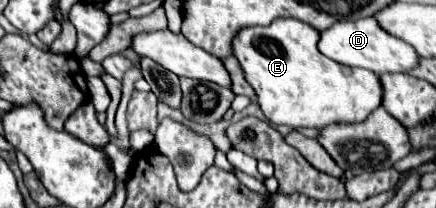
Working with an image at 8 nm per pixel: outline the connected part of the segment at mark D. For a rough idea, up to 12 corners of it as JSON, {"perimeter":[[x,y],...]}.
{"perimeter":[[371,16],[323,30],[319,52],[375,74],[409,72],[419,54]]}

